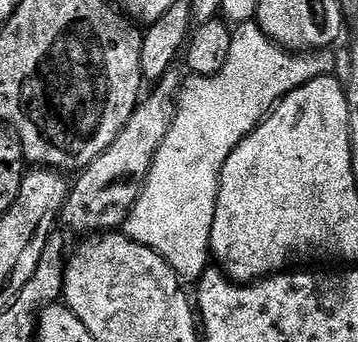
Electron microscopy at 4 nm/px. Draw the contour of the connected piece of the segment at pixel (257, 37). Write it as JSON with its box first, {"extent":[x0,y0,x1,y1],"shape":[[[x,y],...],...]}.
{"extent":[123,20,337,283],"shape":[[[256,20],[244,21],[233,29],[231,55],[223,63],[223,71],[213,77],[190,76],[181,86],[177,98],[177,114],[171,131],[163,139],[153,157],[141,197],[133,204],[133,212],[123,229],[133,242],[146,245],[157,252],[177,272],[182,282],[196,283],[211,265],[211,227],[215,219],[217,192],[221,172],[235,147],[252,129],[256,129],[291,91],[320,77],[330,76],[337,67],[337,53],[332,48],[316,51],[290,51],[272,41]]]}

